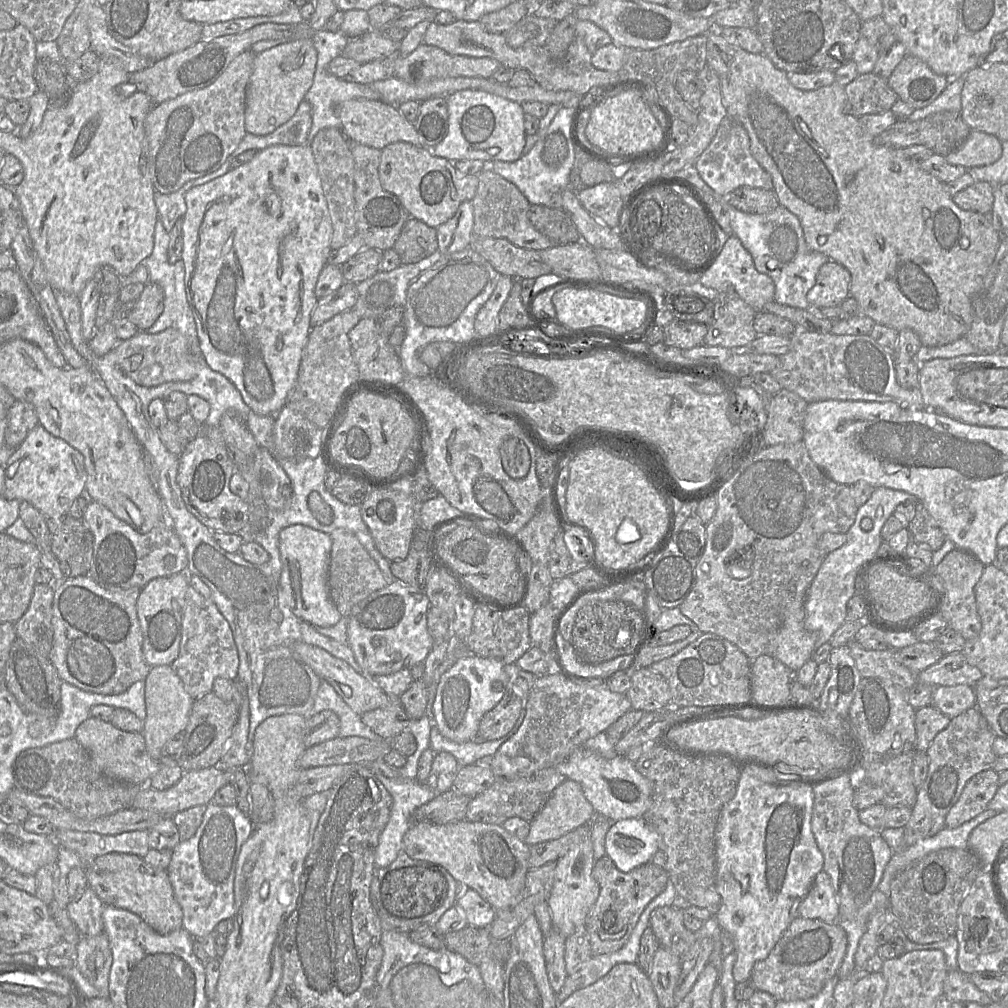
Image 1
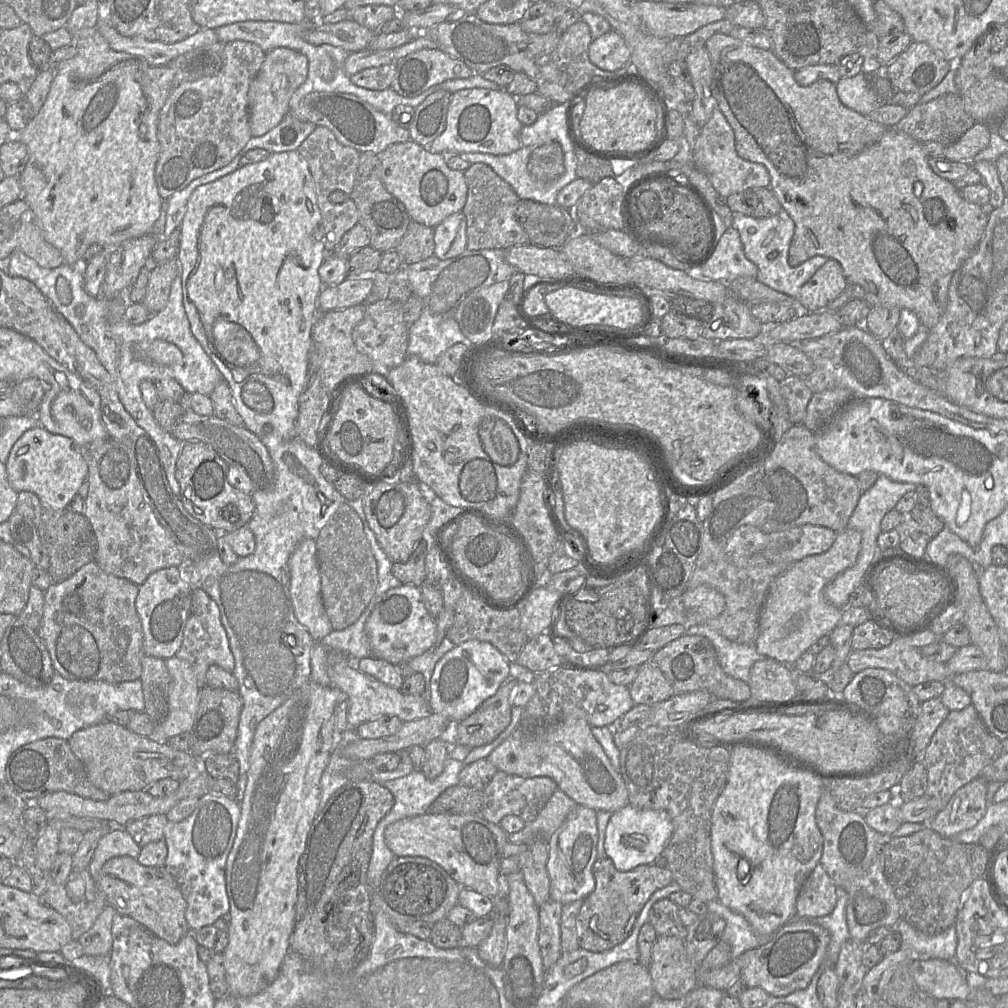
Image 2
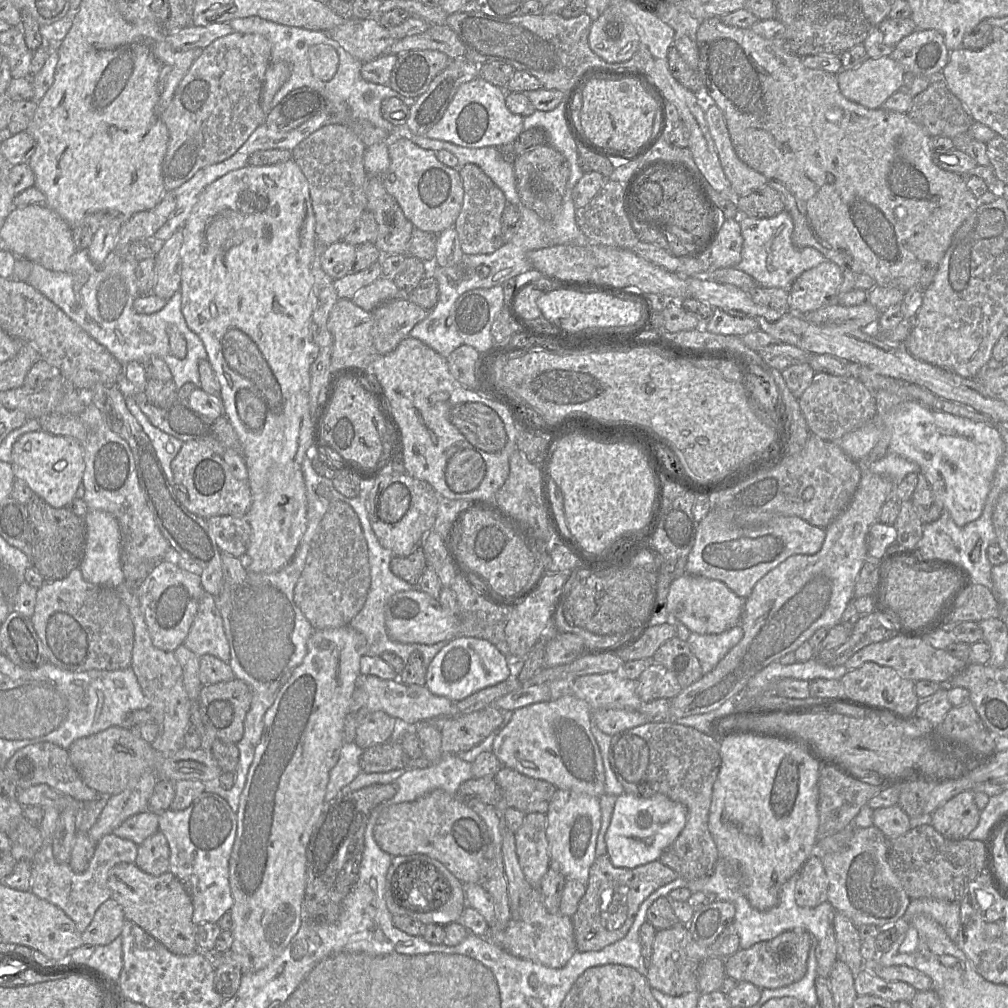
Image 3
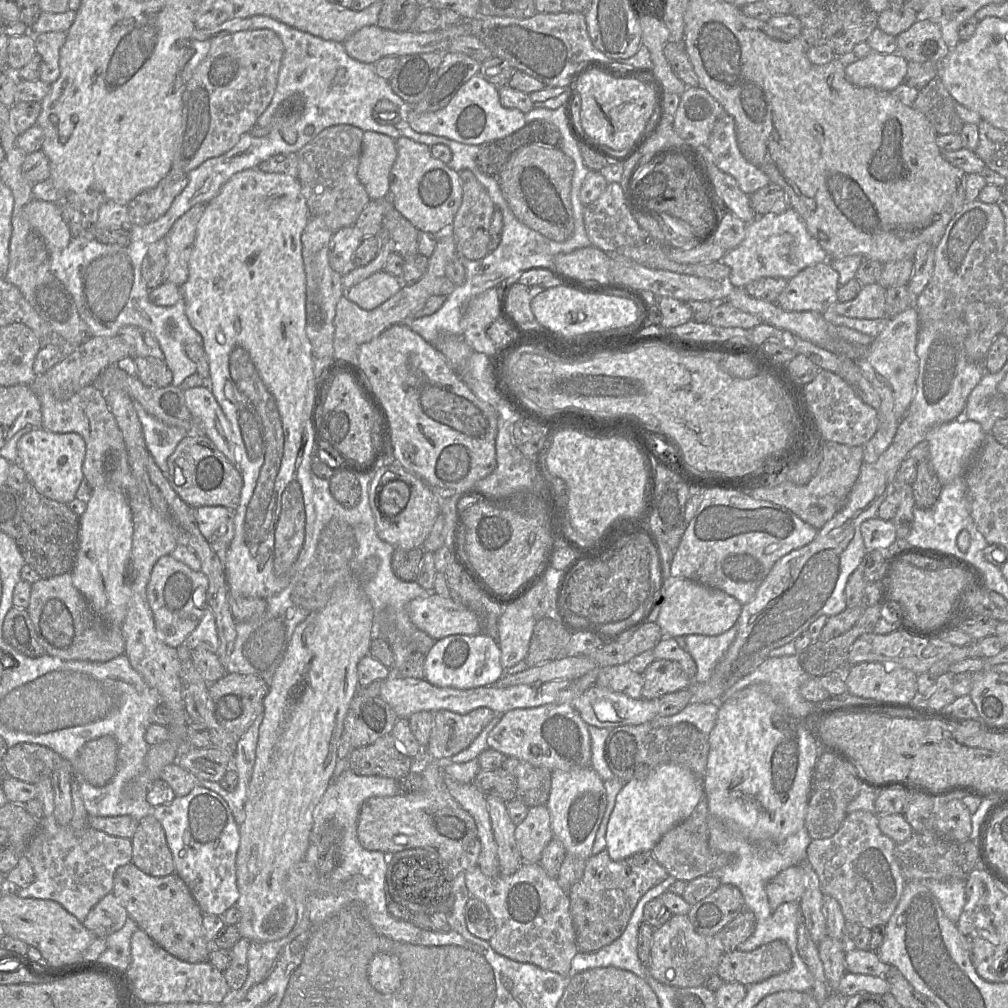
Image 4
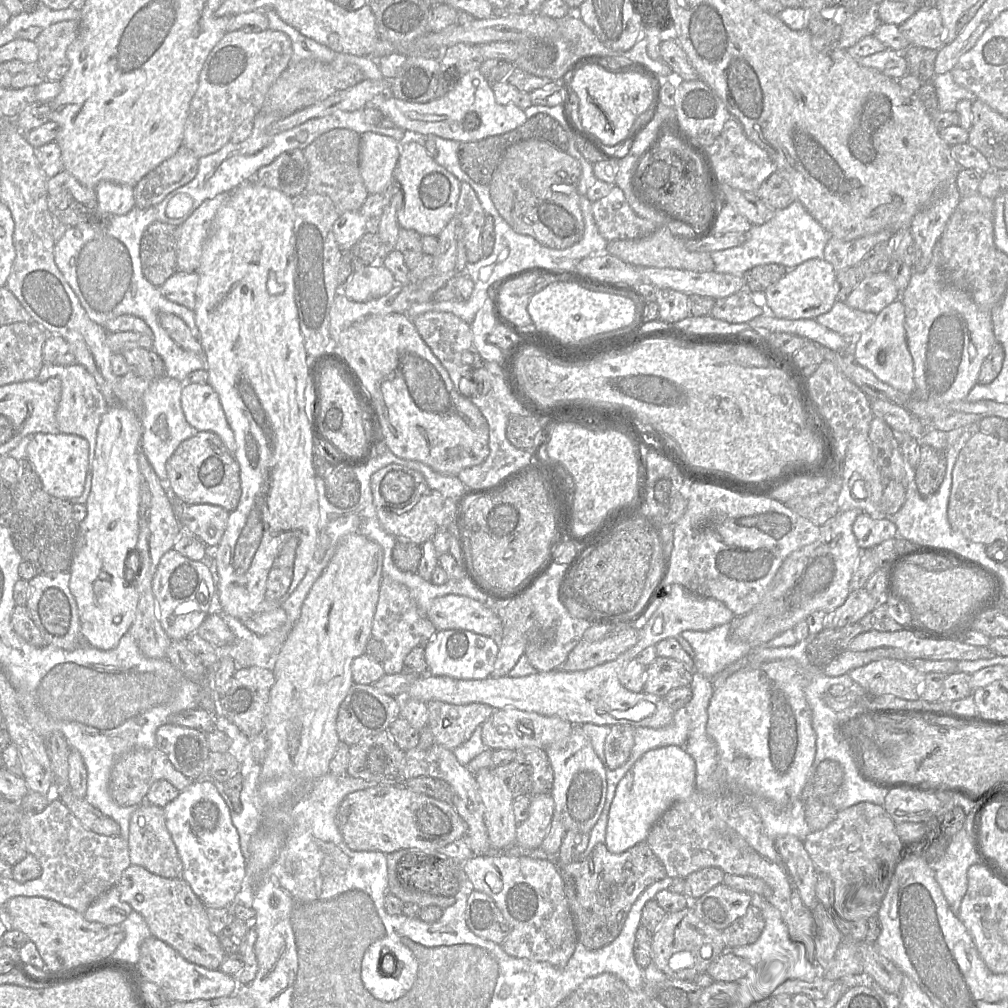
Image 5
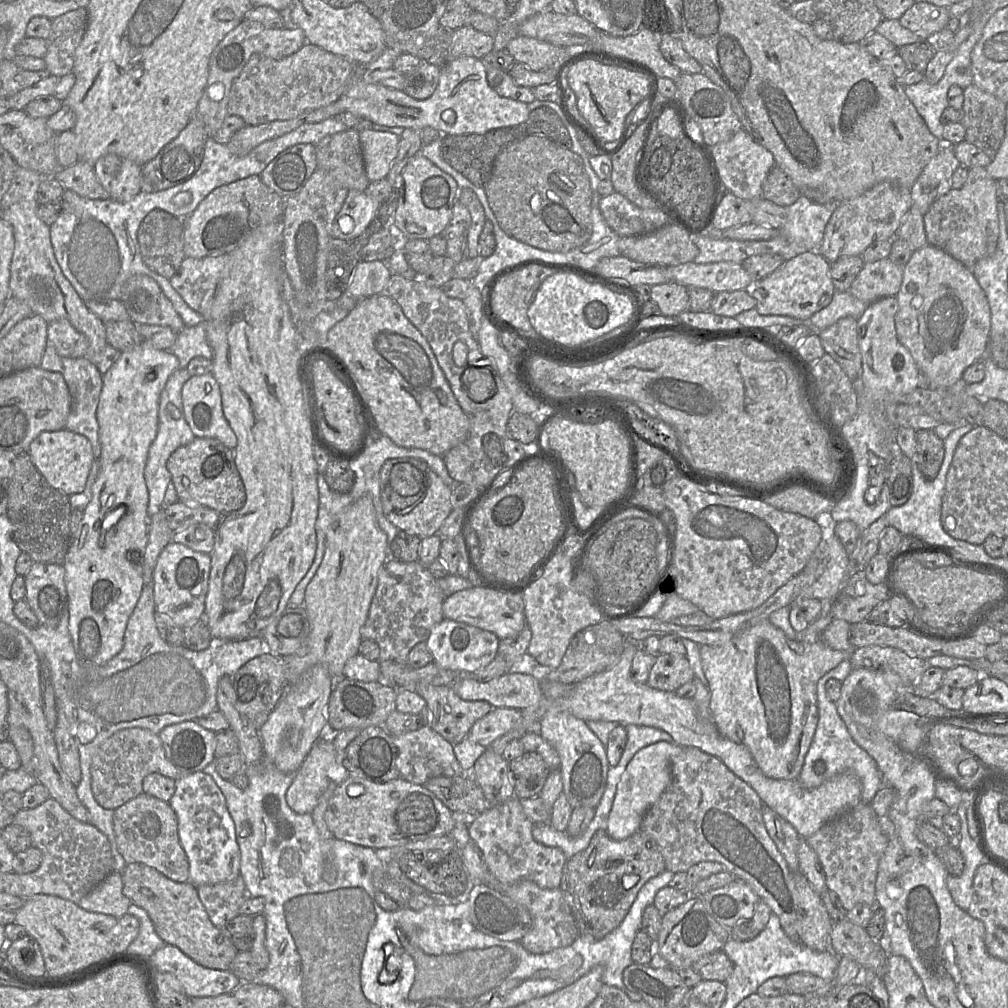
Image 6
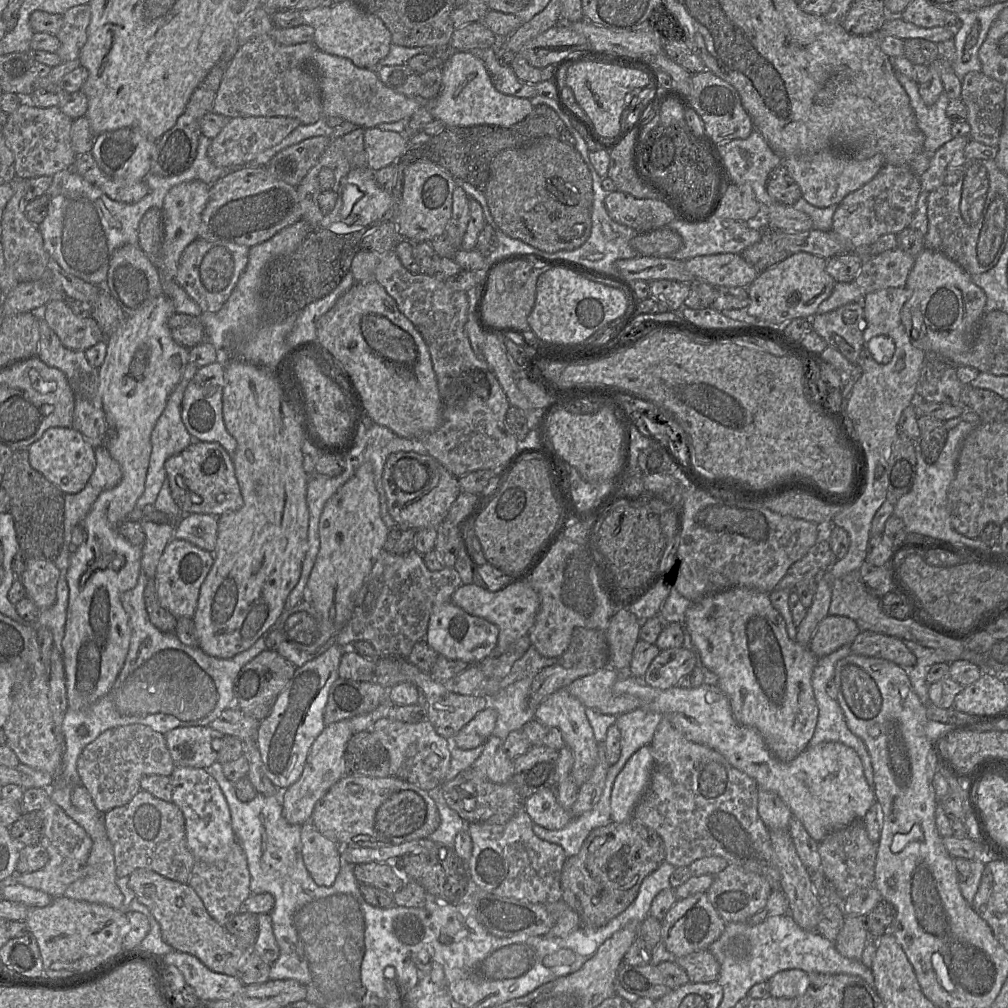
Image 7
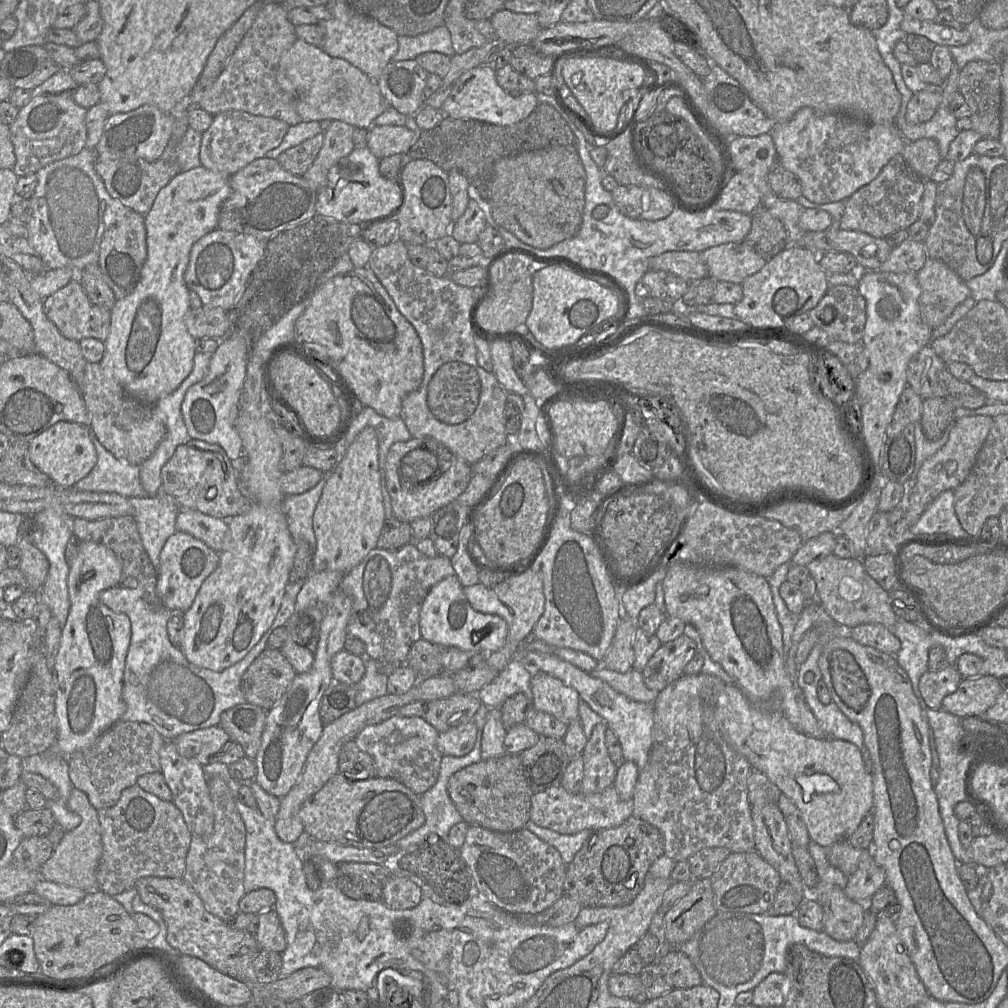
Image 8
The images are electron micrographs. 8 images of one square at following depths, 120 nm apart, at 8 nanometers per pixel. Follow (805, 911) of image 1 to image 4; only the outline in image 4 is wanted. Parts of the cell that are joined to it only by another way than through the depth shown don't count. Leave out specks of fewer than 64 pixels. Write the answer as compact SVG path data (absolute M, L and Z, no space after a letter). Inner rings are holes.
M792 866L781 871L767 882L765 890L773 909L786 902L799 902L805 890L803 868Z

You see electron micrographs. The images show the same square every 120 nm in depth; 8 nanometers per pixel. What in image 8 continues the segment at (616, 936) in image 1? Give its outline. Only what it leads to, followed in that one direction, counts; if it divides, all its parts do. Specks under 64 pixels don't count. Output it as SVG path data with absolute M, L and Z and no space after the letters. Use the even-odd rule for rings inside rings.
M630 816L619 826L592 831L573 860L566 865L564 894L582 907L621 907L630 904L640 892L651 865L664 854L664 837L650 823Z

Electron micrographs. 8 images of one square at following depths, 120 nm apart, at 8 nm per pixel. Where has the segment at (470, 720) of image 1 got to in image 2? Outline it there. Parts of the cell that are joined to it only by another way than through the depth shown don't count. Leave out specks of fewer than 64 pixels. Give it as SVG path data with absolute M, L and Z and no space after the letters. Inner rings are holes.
M467 640L447 652L435 665L430 680L432 713L458 723L471 715L487 698L510 678L510 662L492 644L480 640Z

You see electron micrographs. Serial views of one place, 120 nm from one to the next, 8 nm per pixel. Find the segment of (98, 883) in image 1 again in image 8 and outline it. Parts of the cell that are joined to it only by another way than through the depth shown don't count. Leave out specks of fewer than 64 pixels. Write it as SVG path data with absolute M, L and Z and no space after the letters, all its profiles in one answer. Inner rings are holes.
M143 877L135 883L141 900L155 908L165 920L167 941L180 955L190 955L201 959L218 971L235 978L249 987L265 985L260 983L254 973L253 961L262 950L255 934L230 927L225 921L210 913L197 893L182 878Z

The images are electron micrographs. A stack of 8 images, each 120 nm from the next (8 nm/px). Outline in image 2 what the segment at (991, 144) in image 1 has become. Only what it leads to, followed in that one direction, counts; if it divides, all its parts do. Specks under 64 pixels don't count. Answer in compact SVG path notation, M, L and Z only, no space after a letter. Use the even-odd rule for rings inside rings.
M975 123L955 143L946 146L942 156L951 161L974 162L974 157L985 149L990 140L991 127Z

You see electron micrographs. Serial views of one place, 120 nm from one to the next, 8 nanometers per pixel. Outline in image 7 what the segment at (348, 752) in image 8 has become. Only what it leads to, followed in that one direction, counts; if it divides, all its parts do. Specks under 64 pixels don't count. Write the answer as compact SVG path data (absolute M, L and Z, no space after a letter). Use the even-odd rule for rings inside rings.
M371 730L352 735L344 753L347 775L385 778L390 776L389 768L388 751Z

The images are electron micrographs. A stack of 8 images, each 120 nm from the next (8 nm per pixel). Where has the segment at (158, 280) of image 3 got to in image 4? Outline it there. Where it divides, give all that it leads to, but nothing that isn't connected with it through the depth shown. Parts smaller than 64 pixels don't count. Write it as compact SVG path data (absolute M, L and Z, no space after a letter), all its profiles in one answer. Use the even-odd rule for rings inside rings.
M197 204L180 217L166 236L167 265L165 282L179 287L188 279L189 259L192 253L198 222L206 204Z

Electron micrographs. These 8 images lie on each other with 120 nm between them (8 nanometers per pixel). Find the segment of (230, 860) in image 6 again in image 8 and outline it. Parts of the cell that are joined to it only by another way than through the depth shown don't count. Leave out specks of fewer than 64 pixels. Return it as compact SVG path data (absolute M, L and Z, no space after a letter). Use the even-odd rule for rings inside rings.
M166 741L160 753L161 773L172 793L172 802L180 810L191 833L196 836L209 836L214 828L213 805L207 785L207 775L198 762L182 757L172 741Z

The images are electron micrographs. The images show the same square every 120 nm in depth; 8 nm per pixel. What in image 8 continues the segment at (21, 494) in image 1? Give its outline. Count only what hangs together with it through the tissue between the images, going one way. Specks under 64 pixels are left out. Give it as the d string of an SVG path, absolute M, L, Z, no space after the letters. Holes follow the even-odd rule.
M60 421L33 438L29 443L31 462L60 488L72 488L86 477L97 463L92 433L79 423Z

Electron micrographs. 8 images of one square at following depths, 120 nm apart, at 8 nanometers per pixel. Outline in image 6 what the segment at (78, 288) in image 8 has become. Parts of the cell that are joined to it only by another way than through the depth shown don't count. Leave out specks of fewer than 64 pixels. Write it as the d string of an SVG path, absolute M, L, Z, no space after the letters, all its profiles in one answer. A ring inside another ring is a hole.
M66 319L48 323L47 341L53 345L57 354L66 358L84 357L88 350L88 340Z

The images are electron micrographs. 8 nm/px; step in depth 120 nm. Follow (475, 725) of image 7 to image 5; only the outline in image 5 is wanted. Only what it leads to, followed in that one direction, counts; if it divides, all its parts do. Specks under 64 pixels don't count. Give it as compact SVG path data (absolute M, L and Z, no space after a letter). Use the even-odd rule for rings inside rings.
M517 708L495 709L482 724L481 739L483 744L492 750L517 750L529 746L545 749L549 744L567 737L572 727L572 723L557 716L545 716Z

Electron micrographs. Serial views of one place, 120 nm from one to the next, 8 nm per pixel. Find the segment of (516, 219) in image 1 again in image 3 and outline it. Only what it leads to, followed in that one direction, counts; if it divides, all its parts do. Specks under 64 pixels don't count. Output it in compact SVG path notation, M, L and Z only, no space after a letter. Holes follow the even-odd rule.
M475 164L459 167L464 201L454 227L464 254L491 254L503 246L502 214L508 203L503 191Z

